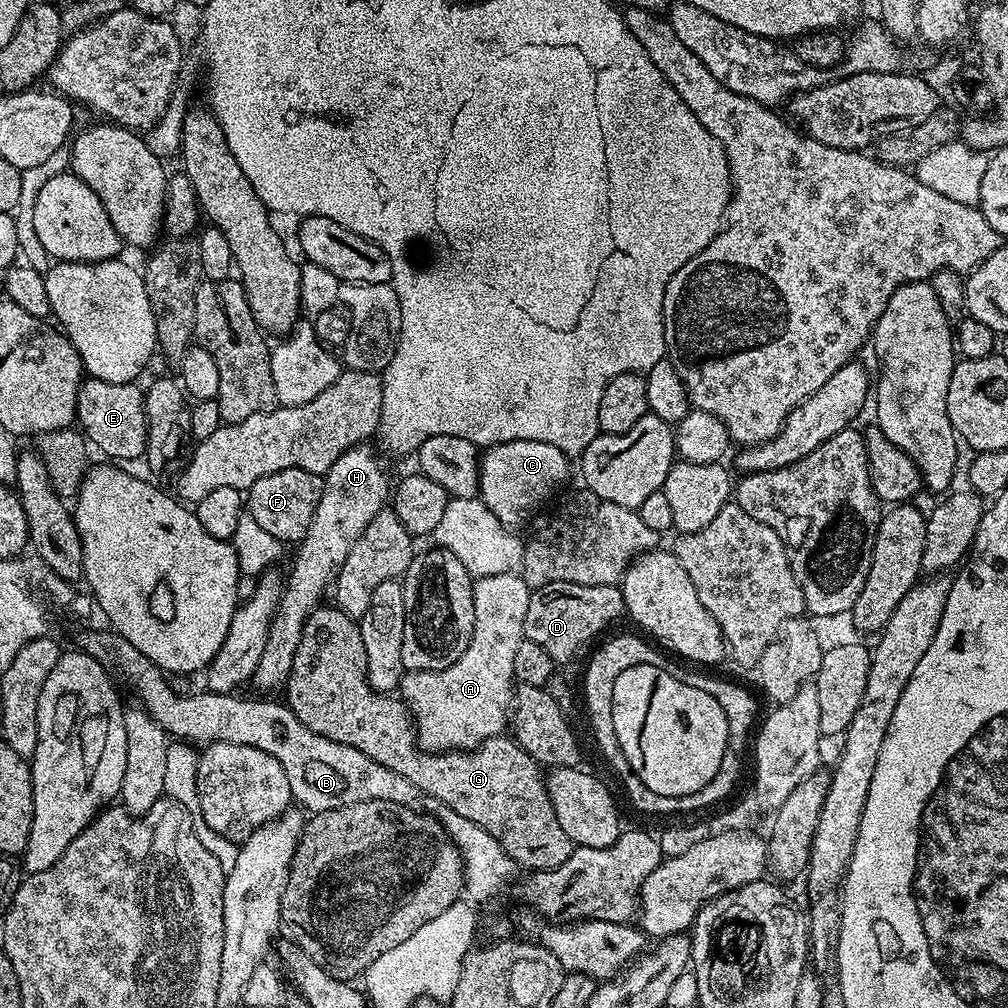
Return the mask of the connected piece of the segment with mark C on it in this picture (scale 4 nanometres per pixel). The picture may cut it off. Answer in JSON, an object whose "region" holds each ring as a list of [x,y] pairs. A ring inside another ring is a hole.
{"region":[[[502,442],[483,449],[479,457],[480,491],[479,499],[491,510],[499,520],[506,525],[516,526],[519,520],[524,520],[535,508],[540,508],[568,480],[568,464],[570,458],[558,446],[550,446],[550,442]]]}

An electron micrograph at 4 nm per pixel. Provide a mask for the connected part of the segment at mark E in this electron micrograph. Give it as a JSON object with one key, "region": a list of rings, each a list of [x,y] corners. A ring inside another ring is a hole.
{"region":[[[85,379],[78,390],[76,419],[89,445],[112,462],[136,460],[148,450],[148,420],[144,416],[144,392],[139,383],[119,384]]]}

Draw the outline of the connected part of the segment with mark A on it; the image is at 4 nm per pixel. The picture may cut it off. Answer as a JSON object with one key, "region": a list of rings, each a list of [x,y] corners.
{"region":[[[516,572],[481,576],[472,585],[474,594],[474,634],[470,646],[446,670],[433,672],[409,672],[398,689],[416,725],[416,738],[425,752],[450,752],[471,750],[482,742],[501,735],[509,727],[510,709],[514,703],[514,657],[518,646],[525,640],[524,623],[526,606],[530,606],[533,589]]]}

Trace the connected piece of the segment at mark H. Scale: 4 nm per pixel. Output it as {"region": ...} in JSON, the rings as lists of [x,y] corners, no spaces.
{"region":[[[357,446],[346,450],[330,466],[328,472],[323,473],[324,489],[322,499],[318,501],[318,510],[314,510],[314,522],[310,522],[310,530],[304,535],[303,540],[299,541],[296,552],[296,561],[292,564],[292,569],[286,572],[286,583],[280,593],[280,605],[276,611],[276,616],[272,620],[272,625],[266,638],[266,650],[262,650],[262,659],[258,661],[258,670],[254,670],[251,678],[253,685],[257,684],[260,688],[278,688],[287,685],[288,676],[294,666],[294,654],[298,650],[298,642],[302,638],[304,623],[307,622],[310,614],[315,608],[321,607],[324,596],[324,587],[331,585],[340,573],[340,568],[346,562],[354,542],[362,538],[362,530],[370,521],[385,511],[386,505],[390,500],[390,484],[388,488],[388,472],[384,469],[382,461],[376,457],[376,452],[372,446]]]}

